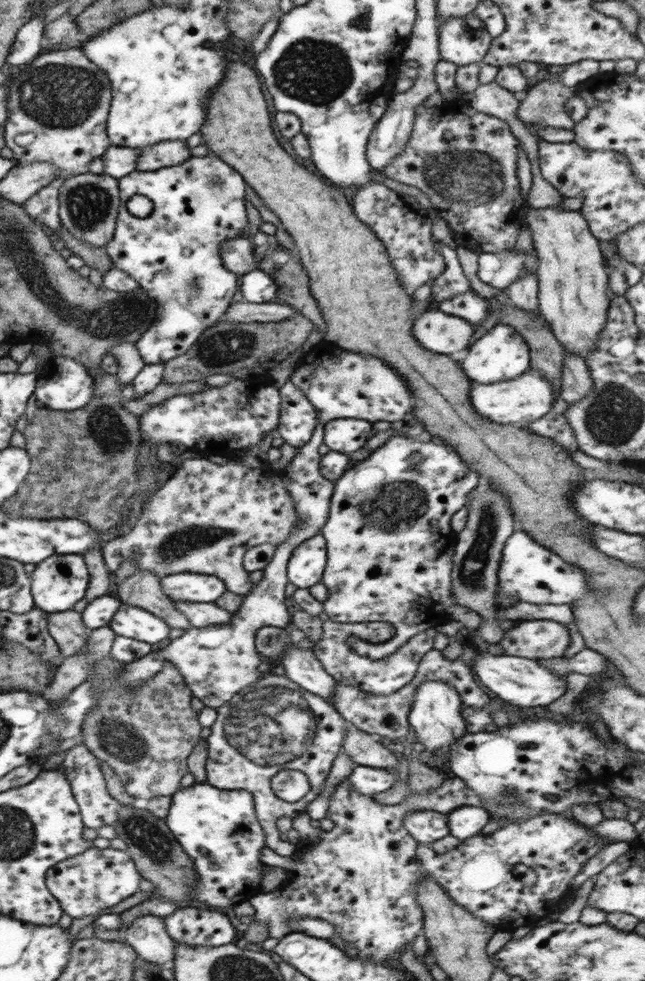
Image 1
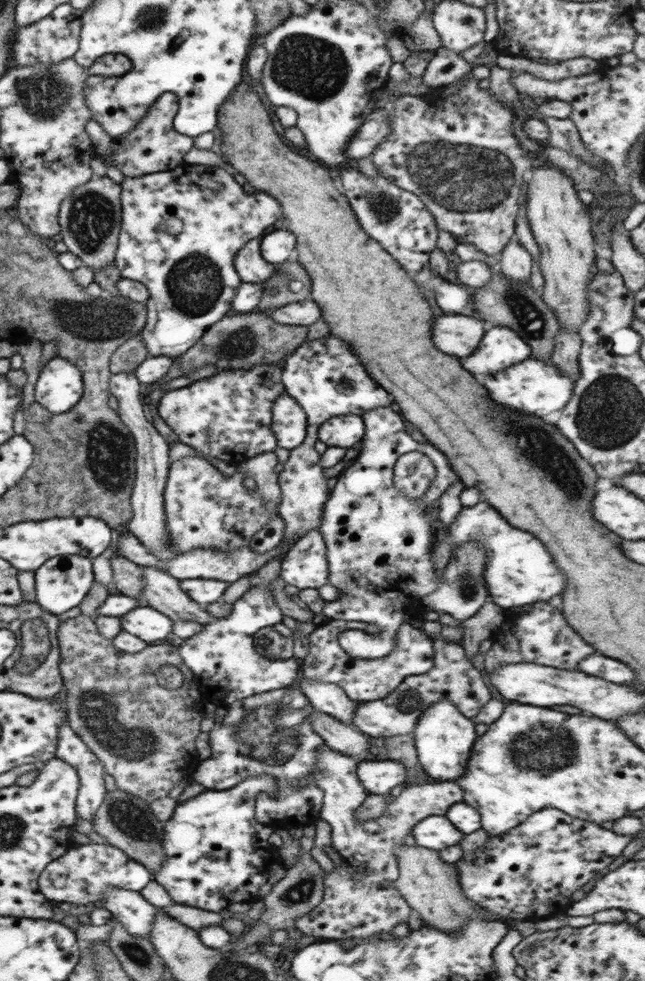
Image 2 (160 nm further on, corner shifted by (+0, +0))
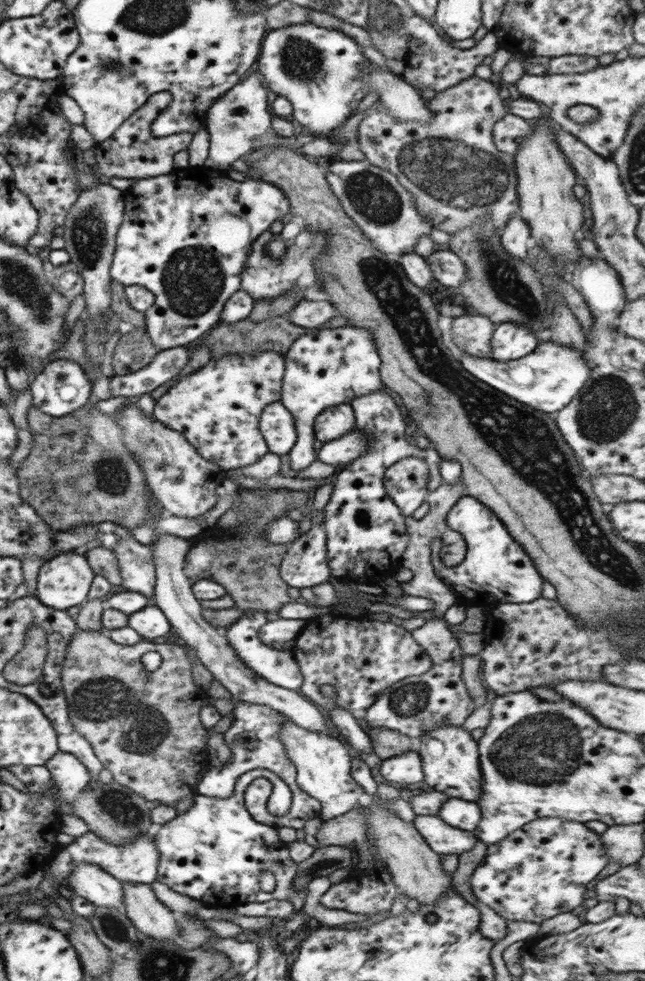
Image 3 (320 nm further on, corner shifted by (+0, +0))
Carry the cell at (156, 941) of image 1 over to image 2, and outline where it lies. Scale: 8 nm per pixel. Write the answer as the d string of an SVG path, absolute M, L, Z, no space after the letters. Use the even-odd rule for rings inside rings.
M108 887L101 898L102 906L111 912L112 918L116 919L129 934L149 940L150 930L154 926L155 912L158 907L150 904L141 892L126 890L118 887Z

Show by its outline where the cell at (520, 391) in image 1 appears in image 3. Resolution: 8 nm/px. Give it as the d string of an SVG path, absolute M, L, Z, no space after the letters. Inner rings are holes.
M546 340L538 343L529 355L509 361L497 361L492 358L478 358L461 350L458 360L464 370L474 374L478 380L490 384L492 388L508 394L510 398L522 404L534 407L542 412L562 410L584 388L591 375L583 351Z

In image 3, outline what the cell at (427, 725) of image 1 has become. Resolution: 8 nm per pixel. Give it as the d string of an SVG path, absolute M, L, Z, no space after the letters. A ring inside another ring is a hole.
M444 725L425 734L422 738L420 750L418 751L421 756L424 773L423 787L428 790L442 792L450 798L477 802L480 794L482 794L483 780L477 745L477 741L470 735L470 731L458 726Z

